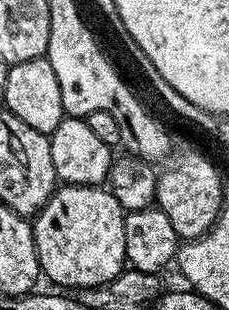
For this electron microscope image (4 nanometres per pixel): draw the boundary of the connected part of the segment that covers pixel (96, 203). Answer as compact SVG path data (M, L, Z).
M62 185L55 189L47 203L33 218L34 242L38 252L38 268L50 281L66 291L106 285L120 275L127 264L124 221L126 213L109 188L96 185Z

